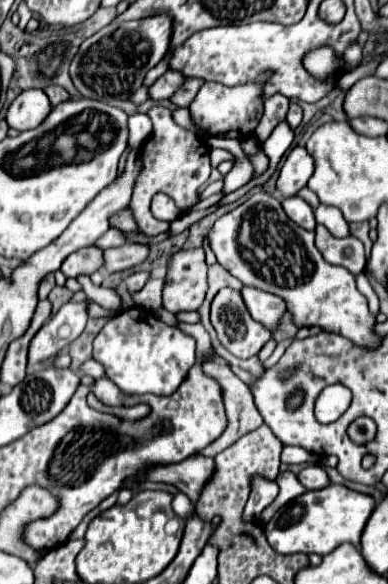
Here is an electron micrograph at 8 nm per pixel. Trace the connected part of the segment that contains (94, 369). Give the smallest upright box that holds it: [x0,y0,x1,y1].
[80,359,104,379]

